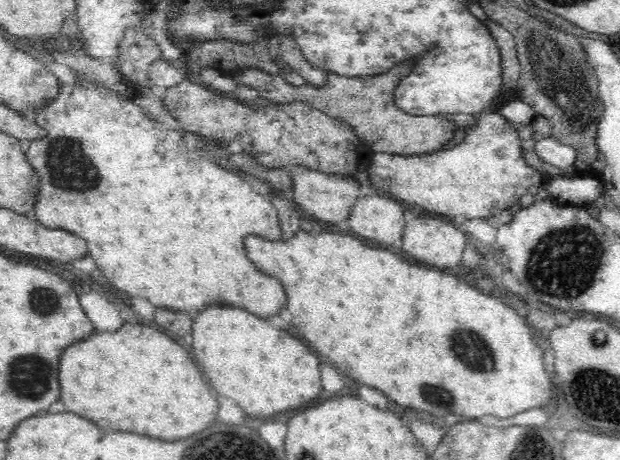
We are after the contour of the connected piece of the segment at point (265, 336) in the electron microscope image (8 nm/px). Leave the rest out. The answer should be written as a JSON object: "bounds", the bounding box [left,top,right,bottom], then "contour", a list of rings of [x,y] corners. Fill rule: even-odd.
{"bounds":[190,306,320,419],"contour":[[[218,306],[198,311],[192,323],[190,357],[216,387],[218,395],[234,399],[249,419],[268,419],[314,403],[320,393],[320,363],[298,339],[272,327],[240,307]]]}

